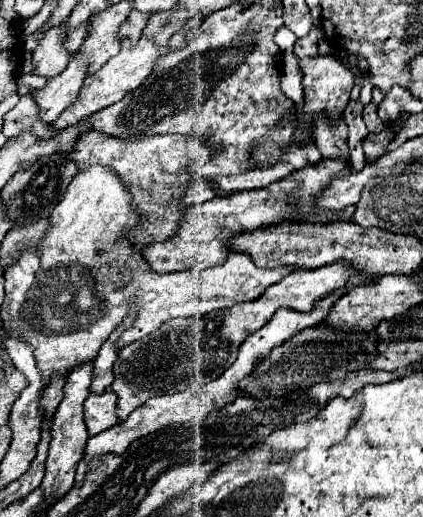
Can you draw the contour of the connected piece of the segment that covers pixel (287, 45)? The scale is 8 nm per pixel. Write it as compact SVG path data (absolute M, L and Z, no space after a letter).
M283 26L277 30L277 33L274 36L274 41L281 53L289 54L293 52L297 37L291 30Z

